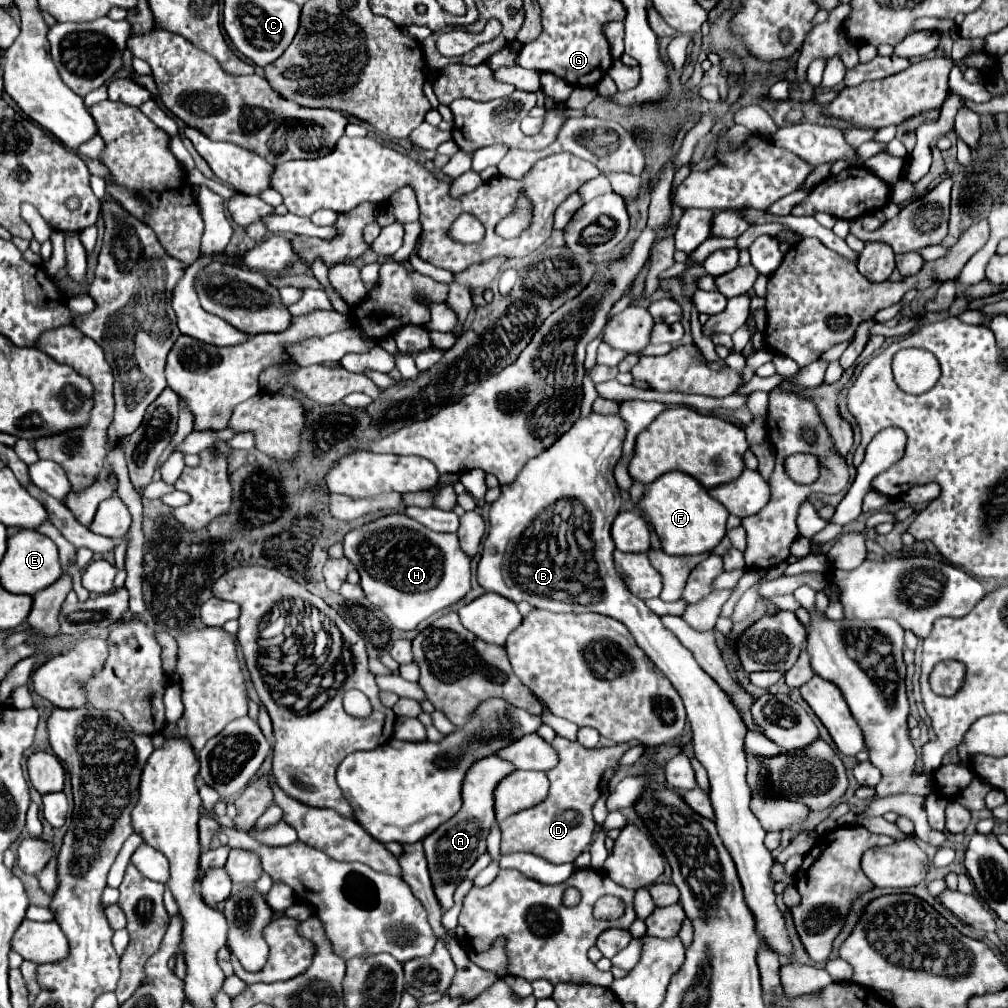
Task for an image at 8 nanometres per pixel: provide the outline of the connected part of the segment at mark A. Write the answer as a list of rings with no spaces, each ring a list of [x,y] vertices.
[[[486,756],[486,758],[480,758],[480,762],[476,760],[468,768],[462,780],[462,808],[458,810],[458,814],[454,814],[454,818],[450,818],[442,826],[438,826],[438,830],[430,832],[424,838],[428,872],[432,878],[434,894],[442,910],[452,908],[454,904],[452,896],[454,896],[456,886],[466,878],[466,870],[476,862],[478,854],[486,850],[486,836],[488,836],[490,826],[494,824],[492,790],[498,784],[498,778],[504,778],[504,774],[510,774],[510,770],[514,770],[514,766],[510,766],[510,762],[502,762],[502,758]]]

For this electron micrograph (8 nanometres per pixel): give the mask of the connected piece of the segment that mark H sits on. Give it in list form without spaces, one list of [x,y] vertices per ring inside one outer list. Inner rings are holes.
[[[392,514],[348,532],[344,538],[344,556],[358,570],[366,598],[378,606],[398,630],[416,630],[416,626],[434,612],[460,602],[470,592],[470,558],[458,550],[456,534],[432,532],[406,514]]]

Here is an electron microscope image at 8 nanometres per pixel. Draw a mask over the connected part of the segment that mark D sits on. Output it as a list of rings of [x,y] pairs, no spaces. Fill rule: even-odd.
[[[556,736],[552,740],[552,748],[558,754],[558,764],[546,772],[550,780],[550,796],[540,806],[520,810],[500,822],[502,854],[530,852],[554,864],[574,862],[592,842],[592,834],[596,828],[596,822],[592,818],[592,806],[600,798],[600,780],[606,770],[620,768],[620,758],[632,744],[638,742],[586,750],[578,742]]]

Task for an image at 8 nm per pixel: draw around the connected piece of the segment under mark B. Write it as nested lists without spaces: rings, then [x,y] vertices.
[[[592,412],[586,418],[578,418],[578,422],[574,422],[574,426],[566,434],[562,434],[558,442],[554,442],[540,456],[532,458],[520,470],[518,478],[510,486],[502,488],[500,498],[490,506],[490,516],[488,516],[490,532],[486,536],[482,558],[478,564],[478,584],[486,592],[496,592],[512,602],[526,600],[536,608],[546,608],[552,612],[596,612],[596,614],[616,618],[628,626],[638,646],[668,676],[668,680],[674,684],[674,688],[684,700],[686,714],[692,724],[694,754],[700,760],[700,764],[706,768],[710,778],[710,800],[716,814],[714,822],[726,850],[730,852],[736,864],[738,878],[744,890],[744,900],[756,920],[756,932],[760,934],[762,944],[766,944],[778,956],[792,956],[794,946],[786,930],[784,916],[776,906],[774,880],[772,880],[774,858],[770,850],[764,846],[766,830],[750,810],[752,794],[746,784],[746,750],[744,750],[746,726],[740,720],[730,696],[718,686],[714,678],[710,678],[698,666],[692,652],[684,648],[680,640],[662,624],[660,616],[650,612],[640,598],[634,598],[626,590],[626,584],[622,582],[620,574],[614,568],[614,560],[612,560],[614,542],[610,536],[610,526],[620,510],[622,498],[616,482],[612,480],[612,468],[620,460],[624,436],[626,436],[626,422],[620,418],[620,414]]]

